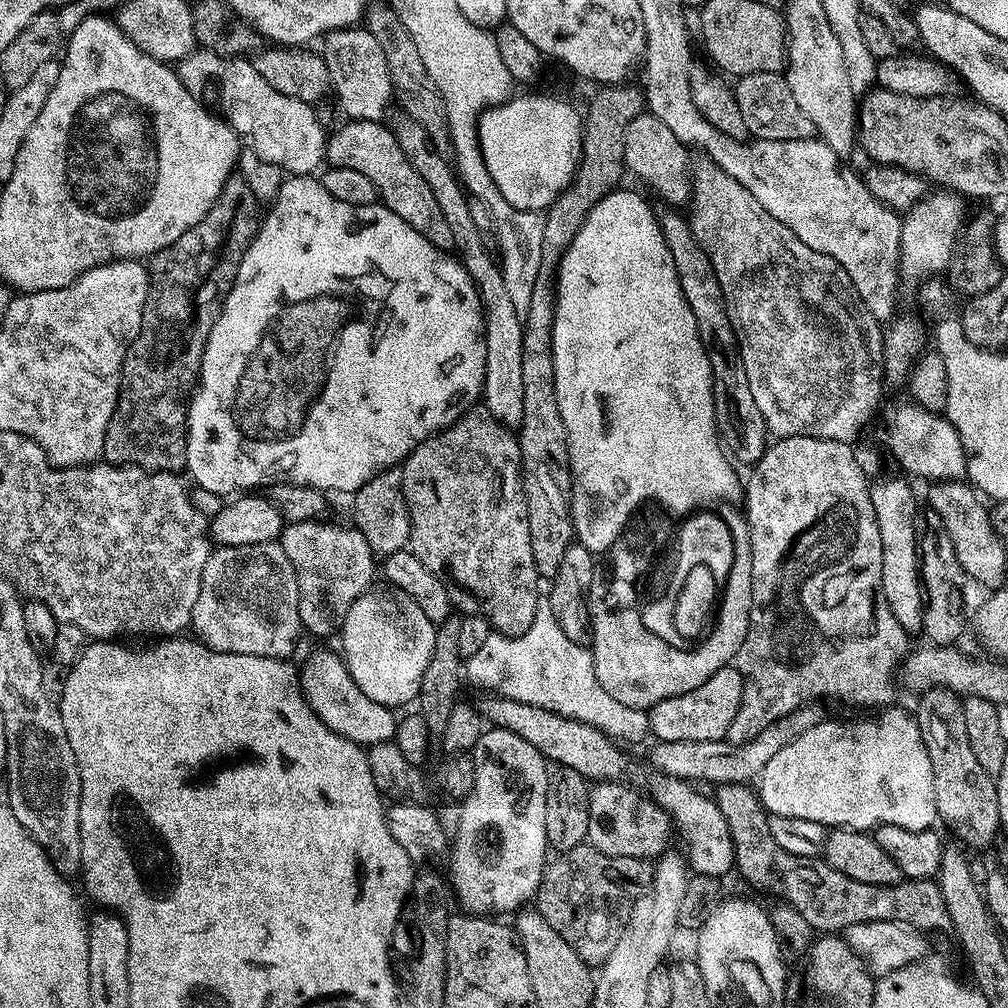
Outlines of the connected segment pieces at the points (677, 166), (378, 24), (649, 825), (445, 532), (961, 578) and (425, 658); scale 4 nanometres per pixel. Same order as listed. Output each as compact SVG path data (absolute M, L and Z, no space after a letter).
M645 110L628 123L624 135L624 163L629 173L637 172L648 184L656 187L660 196L668 200L687 201L692 195L690 179L690 164L688 168L689 149L662 122L662 118L652 115Z
M392 6L389 8L369 7L366 12L366 27L374 34L374 38L378 38L382 51L386 53L386 66L390 70L392 87L399 95L400 92L404 95L407 115L423 126L429 141L435 144L437 149L447 149L450 141L444 123L442 94L438 94L438 86L434 86L434 78L430 78L430 73L422 63L422 58L418 54L418 46L414 46L414 38L410 38L406 26L400 21L399 11Z
M605 780L591 785L587 843L611 856L629 856L639 860L659 857L669 847L670 817L651 795L643 796L638 789L624 783L628 782Z
M469 410L468 413L455 424L444 429L443 432L431 436L429 440L423 440L417 448L409 454L399 469L400 489L404 492L404 505L408 508L410 518L410 532L408 534L408 548L435 576L443 578L451 585L453 605L461 608L461 613L476 614L482 609L482 615L488 619L489 624L497 633L505 636L521 636L534 622L534 614L542 603L542 577L538 566L534 562L534 550L530 550L530 522L526 510L526 498L524 497L524 478L520 470L520 445L517 437L509 429L505 428L499 420L495 420L487 410Z
M927 506L921 507L916 513L916 553L918 554L918 566L920 567L920 589L924 595L924 627L923 635L928 635L927 643L932 646L952 646L957 643L956 639L964 632L964 624L966 628L966 616L964 620L964 584L966 585L966 577L962 566L958 562L958 554L954 554L954 542L950 542L950 534L946 534L946 530L942 526L942 518L938 518L938 514L934 514L934 510Z
M369 589L351 604L340 627L340 650L360 690L378 704L398 708L419 697L422 675L436 648L438 628L409 595L385 589Z

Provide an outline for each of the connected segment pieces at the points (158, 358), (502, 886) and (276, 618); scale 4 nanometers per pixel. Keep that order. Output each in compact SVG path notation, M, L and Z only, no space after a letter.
M142 310L142 326L124 359L120 400L106 430L103 459L110 464L144 468L148 472L179 473L188 458L188 401L200 378L200 363L212 326L170 326Z
M495 726L481 731L478 742L472 747L470 763L472 786L458 804L460 821L456 824L456 836L466 847L473 848L477 858L485 860L496 872L468 872L466 861L452 860L448 864L448 872L452 875L450 888L455 899L456 896L460 899L460 904L464 907L461 909L465 913L512 914L523 909L535 897L544 877L541 871L546 864L544 855L549 855L550 852L546 838L546 786L550 764L539 750L523 739L520 732L508 732Z
M279 543L251 544L250 546L217 547L208 555L202 570L202 584L198 602L194 602L191 631L196 631L199 643L213 652L254 654L266 660L282 660L291 657L296 648L296 639L302 633L300 611L298 610L298 578L290 558Z

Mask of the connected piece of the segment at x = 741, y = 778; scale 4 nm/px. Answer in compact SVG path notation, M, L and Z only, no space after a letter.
M815 703L806 704L803 708L794 710L786 714L778 722L766 726L762 734L755 736L753 740L747 740L745 744L729 744L727 739L707 740L706 742L660 742L655 746L652 752L652 764L657 768L657 773L673 776L676 780L687 780L697 782L696 780L706 780L711 786L721 784L743 784L753 781L763 772L766 762L782 750L798 734L806 734L810 726L820 723L822 713L816 709Z

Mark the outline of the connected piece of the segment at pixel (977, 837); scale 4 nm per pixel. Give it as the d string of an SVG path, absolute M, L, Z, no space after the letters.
M930 688L919 697L920 709L914 715L922 730L922 742L926 742L928 757L934 770L934 798L936 815L960 838L961 845L969 844L972 848L984 848L1001 835L1000 815L998 814L998 794L993 776L982 770L974 749L970 747L970 737L966 735L966 714L961 697L948 688Z

